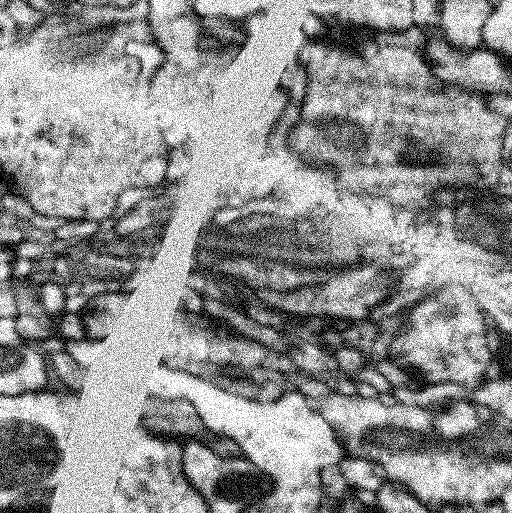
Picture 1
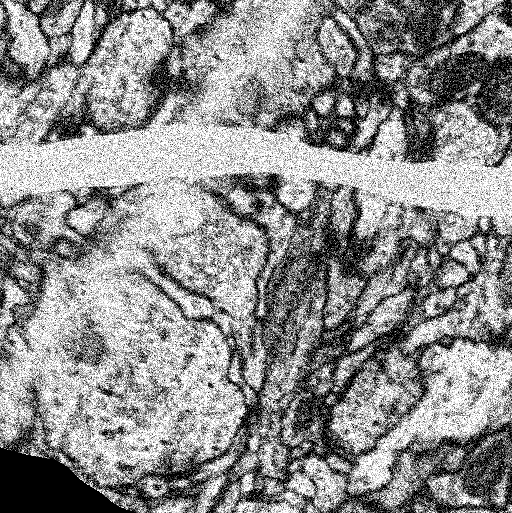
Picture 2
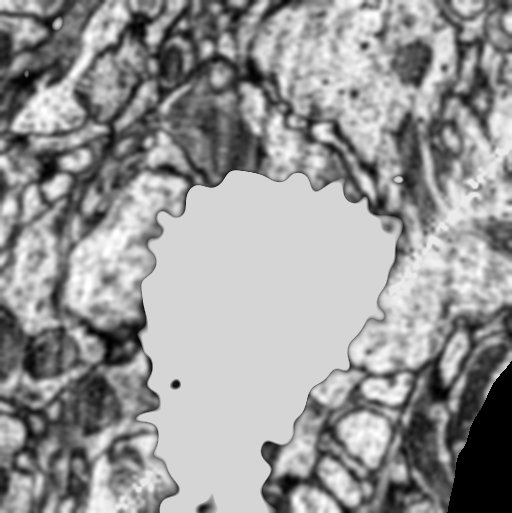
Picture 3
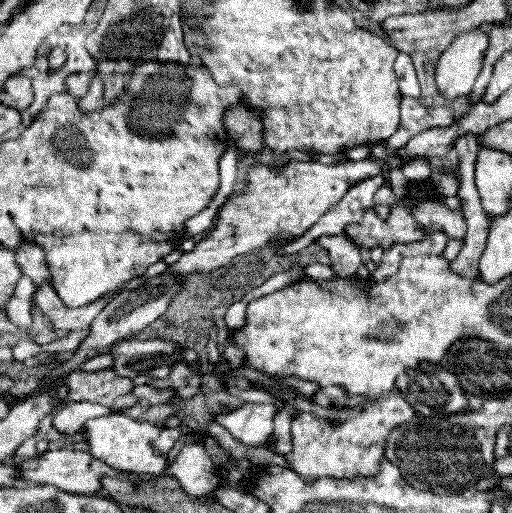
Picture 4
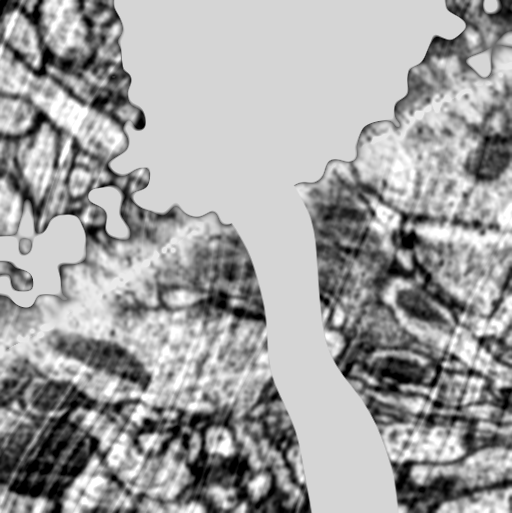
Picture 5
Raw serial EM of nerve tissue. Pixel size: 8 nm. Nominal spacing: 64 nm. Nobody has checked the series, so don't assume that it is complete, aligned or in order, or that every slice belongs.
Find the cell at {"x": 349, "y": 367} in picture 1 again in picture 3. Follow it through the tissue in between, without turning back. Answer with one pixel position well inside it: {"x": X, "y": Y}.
{"x": 91, "y": 196}

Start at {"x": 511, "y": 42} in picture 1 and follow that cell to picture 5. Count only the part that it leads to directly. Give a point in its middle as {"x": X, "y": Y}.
{"x": 16, "y": 32}

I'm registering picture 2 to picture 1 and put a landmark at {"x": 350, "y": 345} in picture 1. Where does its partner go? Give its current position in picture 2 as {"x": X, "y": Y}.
{"x": 409, "y": 267}

